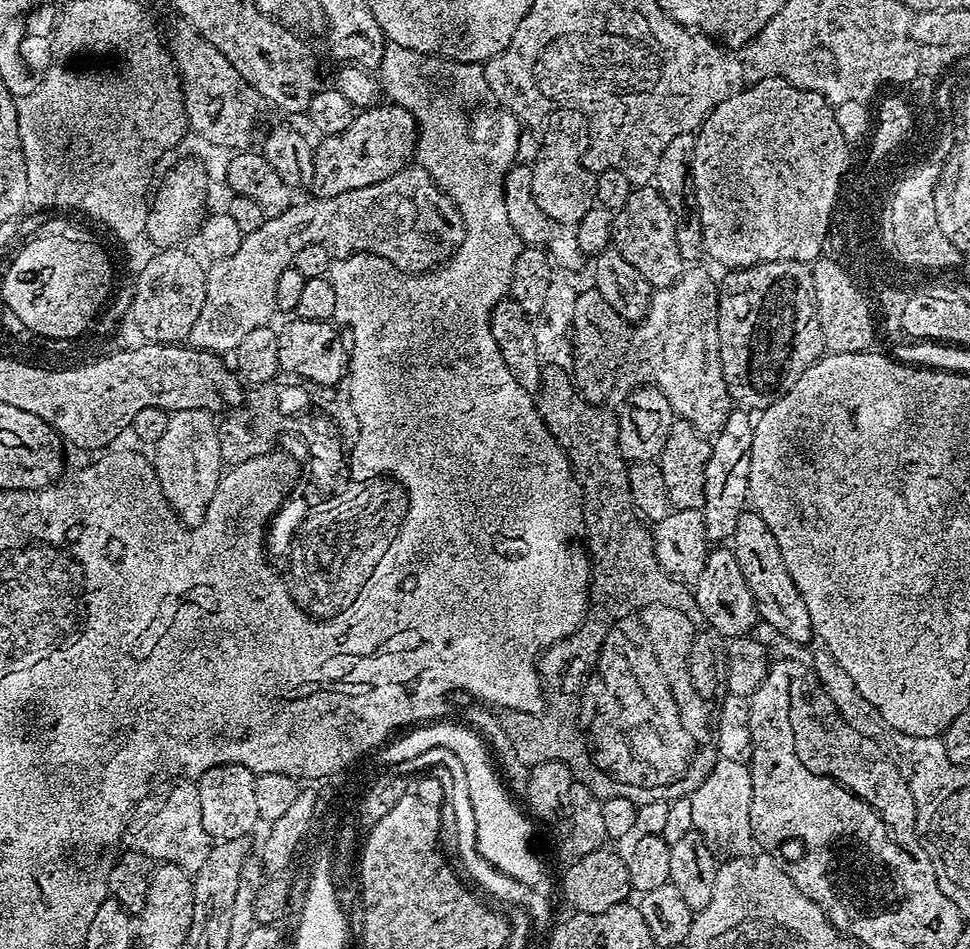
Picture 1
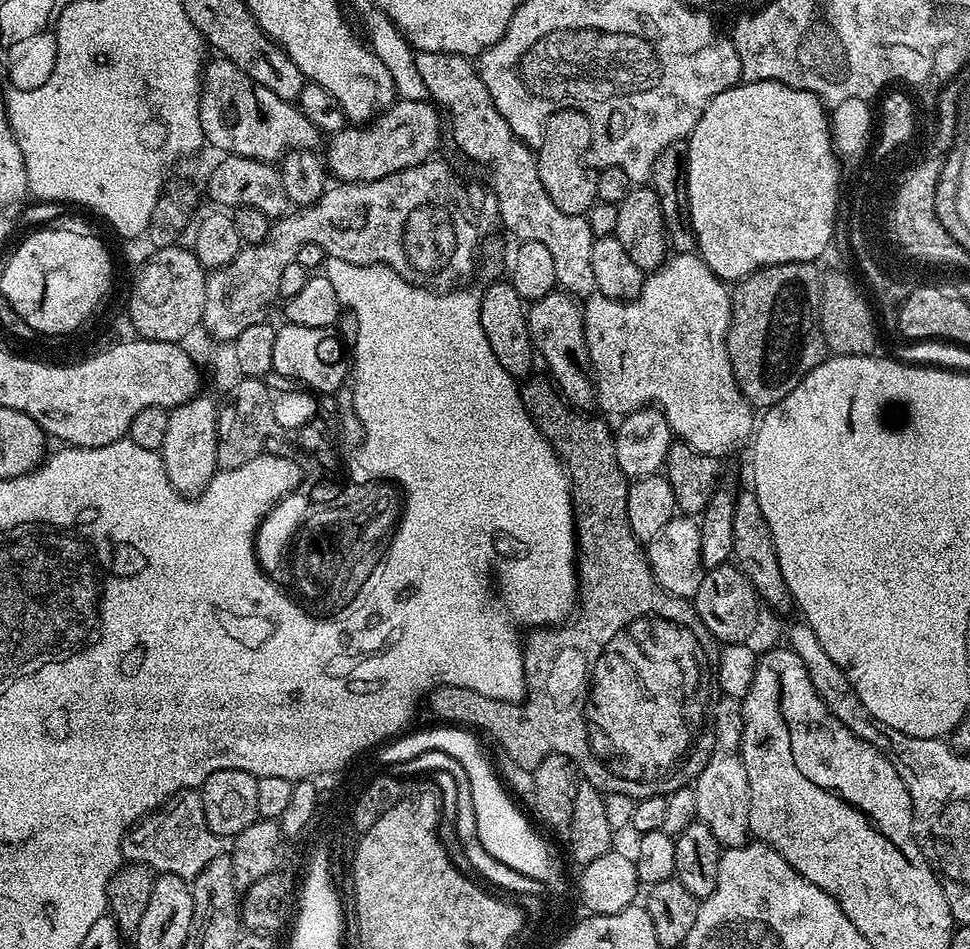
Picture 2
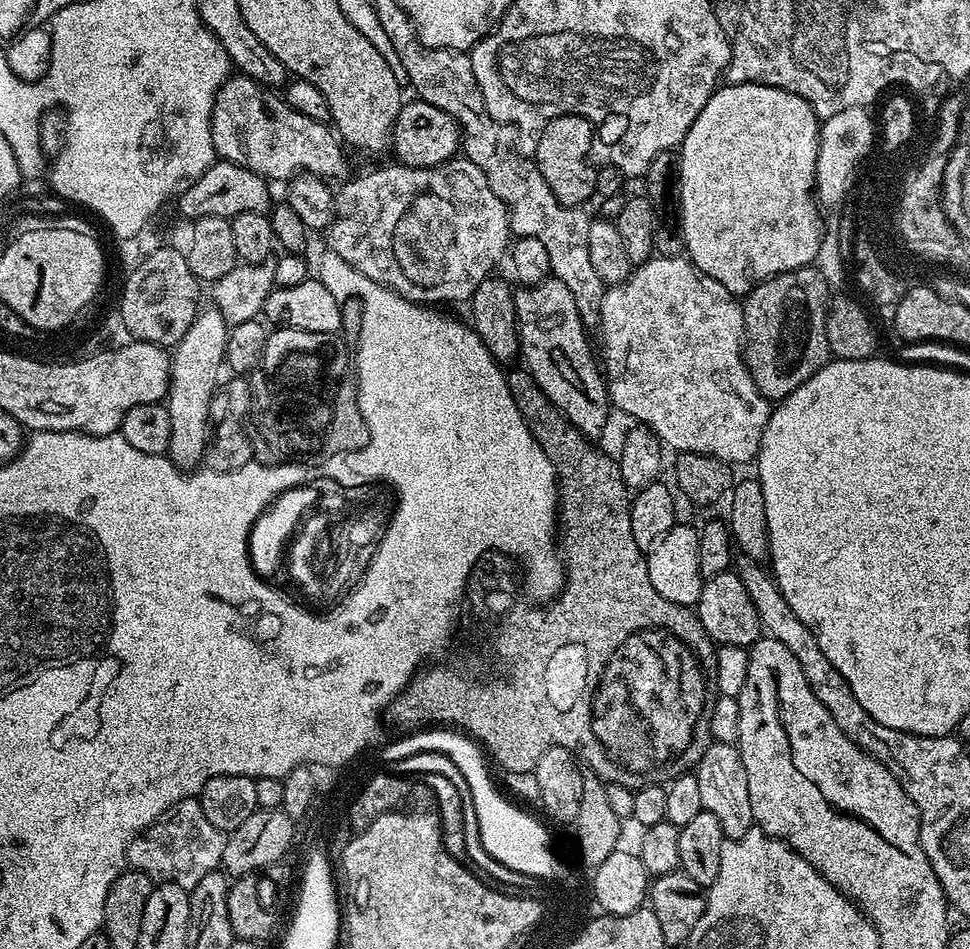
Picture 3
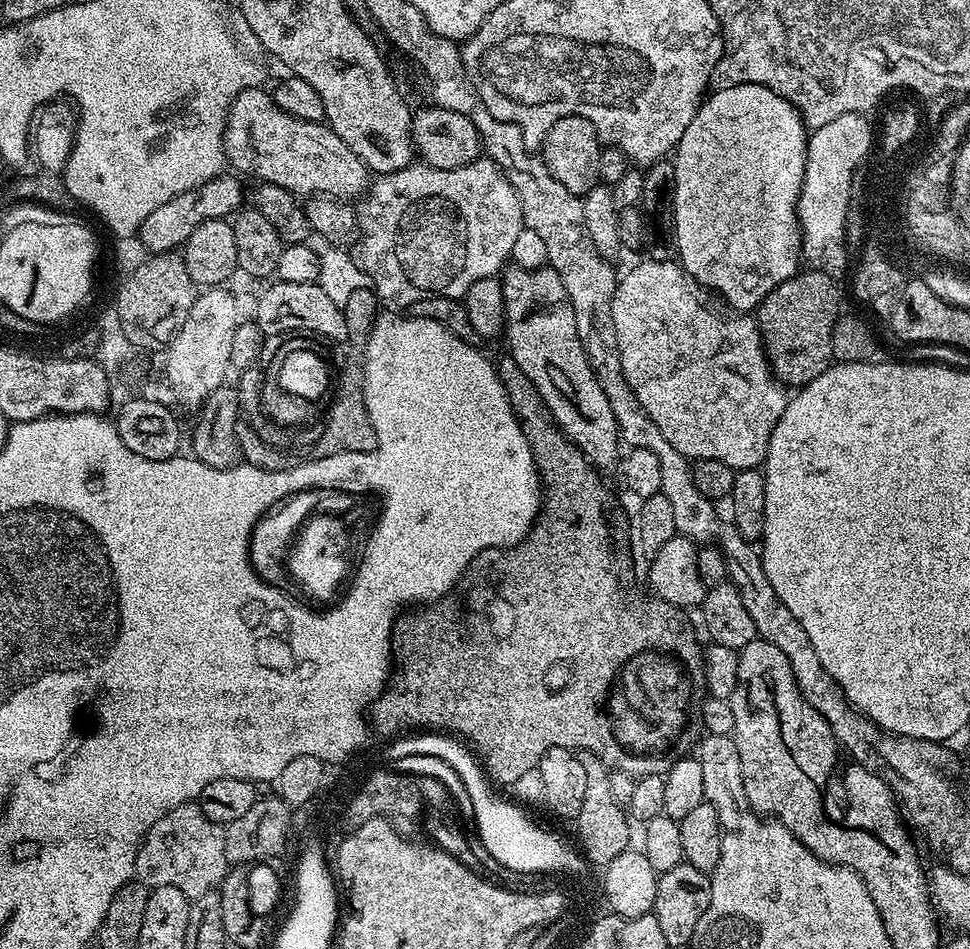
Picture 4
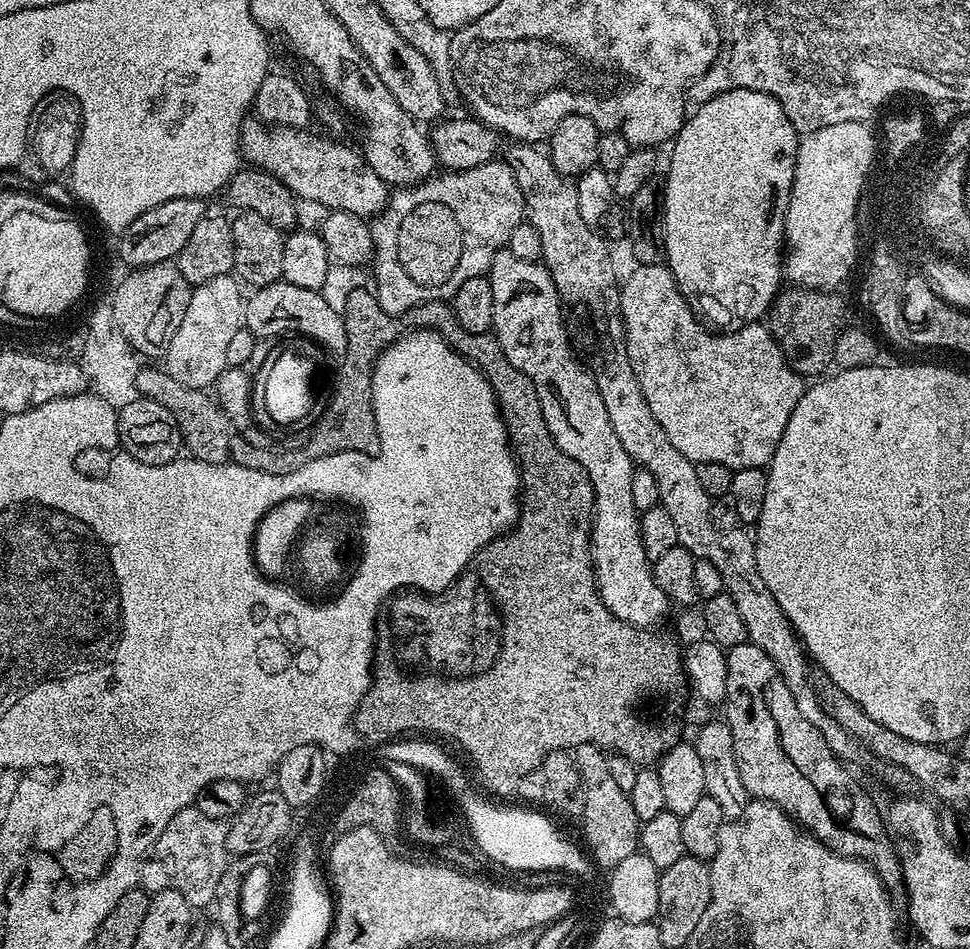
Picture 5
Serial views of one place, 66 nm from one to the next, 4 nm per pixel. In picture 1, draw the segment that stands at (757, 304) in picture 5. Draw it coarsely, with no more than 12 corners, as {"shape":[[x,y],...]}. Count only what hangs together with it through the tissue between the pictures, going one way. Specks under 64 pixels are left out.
{"shape":[[779,76],[696,132],[704,250],[812,262],[850,145]]}

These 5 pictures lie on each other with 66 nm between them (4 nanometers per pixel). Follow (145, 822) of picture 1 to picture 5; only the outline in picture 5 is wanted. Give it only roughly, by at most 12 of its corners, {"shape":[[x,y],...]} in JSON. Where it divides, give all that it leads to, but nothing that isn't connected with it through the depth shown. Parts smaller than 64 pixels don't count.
{"shape":[[178,810],[140,866],[139,887],[216,899],[229,825]]}

